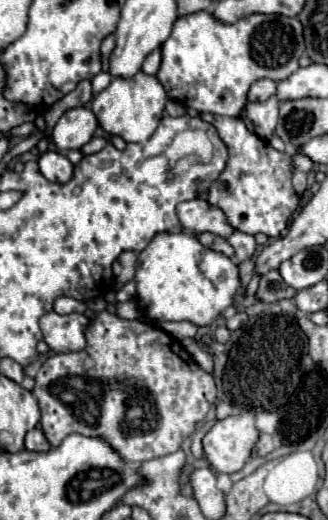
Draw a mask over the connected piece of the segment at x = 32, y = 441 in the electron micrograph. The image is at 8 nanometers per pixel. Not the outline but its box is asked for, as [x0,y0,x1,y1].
[26,429,50,453]

